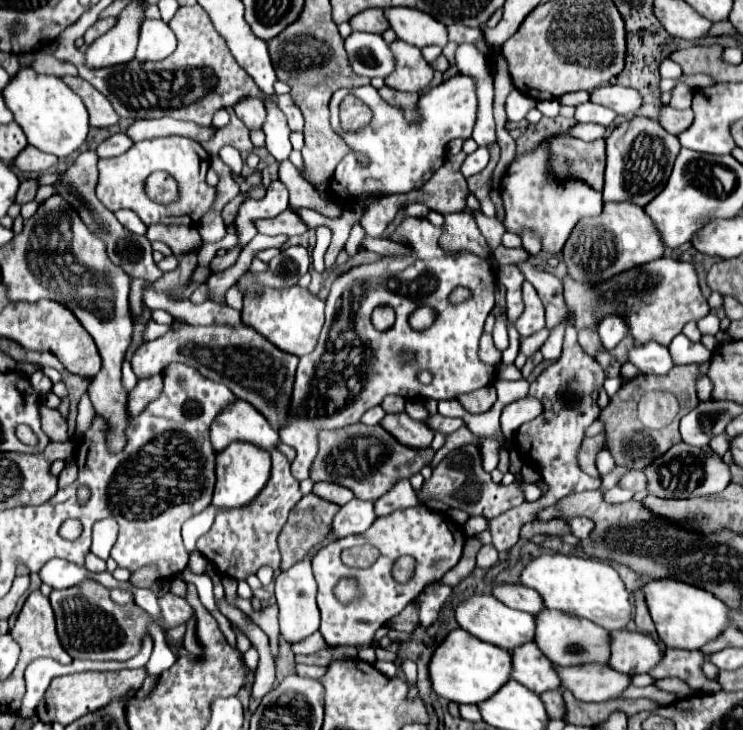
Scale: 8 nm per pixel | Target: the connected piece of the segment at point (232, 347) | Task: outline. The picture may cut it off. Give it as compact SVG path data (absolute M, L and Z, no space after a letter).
M182 325L180 331L170 331L156 341L144 343L130 363L138 379L148 379L152 375L160 375L170 361L186 363L198 369L204 377L224 383L236 397L252 403L276 431L280 429L282 417L286 417L286 403L292 393L298 357L280 351L254 329L246 325L240 329Z

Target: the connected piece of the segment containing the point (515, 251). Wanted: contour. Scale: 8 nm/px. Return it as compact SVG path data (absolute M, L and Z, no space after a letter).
M500 245L493 252L493 257L498 261L499 265L516 264L527 260L529 255L530 253L524 247L506 248L503 245Z

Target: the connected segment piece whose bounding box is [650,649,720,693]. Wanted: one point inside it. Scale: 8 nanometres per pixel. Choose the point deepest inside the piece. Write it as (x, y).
(687, 665)

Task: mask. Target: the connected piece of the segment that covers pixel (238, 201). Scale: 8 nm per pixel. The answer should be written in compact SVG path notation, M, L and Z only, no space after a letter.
M238 195L236 199L232 199L224 209L222 209L222 219L224 219L224 223L226 225L230 225L230 223L234 223L234 219L236 219L236 213L238 213L238 207L242 205L242 201L244 201L246 197L242 197L242 195Z

